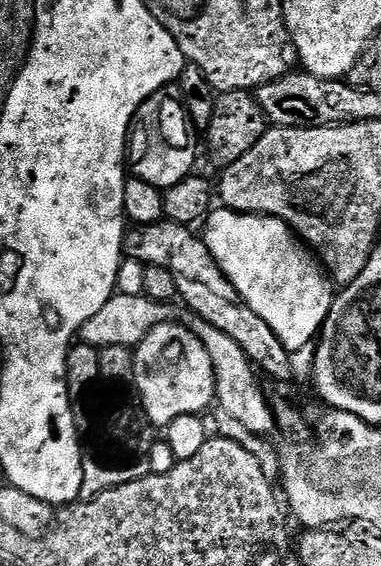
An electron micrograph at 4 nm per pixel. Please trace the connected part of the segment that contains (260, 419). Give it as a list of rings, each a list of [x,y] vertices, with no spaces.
[[[197,320],[194,325],[194,332],[200,341],[206,347],[210,355],[212,370],[216,376],[216,401],[219,408],[225,411],[233,419],[238,419],[247,431],[259,435],[268,435],[266,433],[277,428],[276,420],[273,417],[273,406],[270,401],[264,398],[264,389],[260,386],[261,378],[258,376],[258,370],[253,365],[251,359],[230,339],[230,335],[222,335],[218,327],[212,327],[207,322]]]

